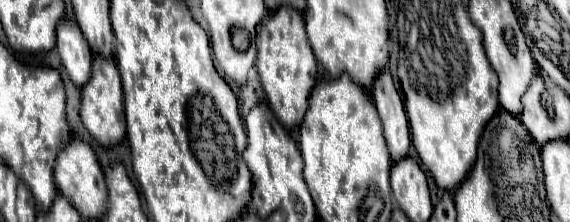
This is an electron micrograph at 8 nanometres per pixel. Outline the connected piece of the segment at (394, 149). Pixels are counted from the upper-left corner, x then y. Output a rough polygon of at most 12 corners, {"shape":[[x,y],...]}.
{"shape":[[388,71],[372,89],[390,159],[408,155],[410,129]]}

